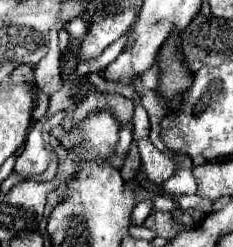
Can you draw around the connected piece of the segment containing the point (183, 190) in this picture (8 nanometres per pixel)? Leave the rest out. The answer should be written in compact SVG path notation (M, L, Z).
M179 162L179 170L175 176L171 176L167 182L163 182L161 190L171 196L181 196L181 194L195 194L197 184L191 174L191 162Z

